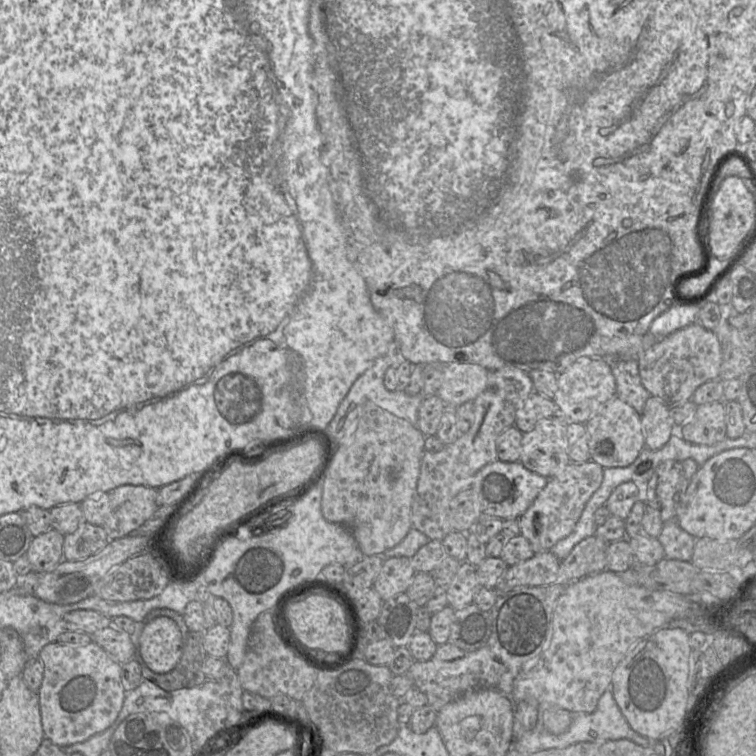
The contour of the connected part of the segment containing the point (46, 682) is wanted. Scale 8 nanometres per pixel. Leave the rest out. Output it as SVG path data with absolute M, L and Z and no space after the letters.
M53 642L39 653L44 674L37 693L44 738L60 748L83 742L116 720L125 699L121 664L97 643L73 646Z

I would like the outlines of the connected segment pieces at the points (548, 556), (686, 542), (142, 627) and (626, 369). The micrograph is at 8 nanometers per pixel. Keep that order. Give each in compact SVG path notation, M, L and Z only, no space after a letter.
M544 551L509 566L494 587L497 597L519 586L542 586L558 582L560 564L561 560L551 551Z
M677 521L664 523L658 540L664 548L665 558L691 561L696 539L683 530Z
M168 617L136 622L130 635L135 655L151 672L165 674L179 662L183 651L183 637L177 624Z
M637 360L611 362L611 370L616 383L616 397L641 414L651 395L642 385Z

